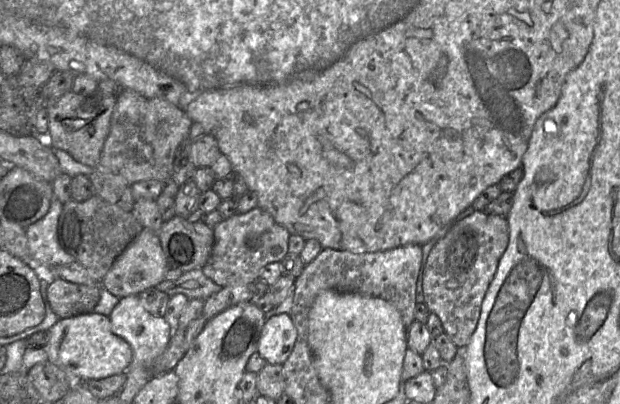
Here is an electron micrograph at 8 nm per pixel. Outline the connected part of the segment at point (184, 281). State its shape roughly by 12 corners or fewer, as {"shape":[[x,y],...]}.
{"shape":[[201,269],[155,286],[168,294],[206,300],[222,289]]}

